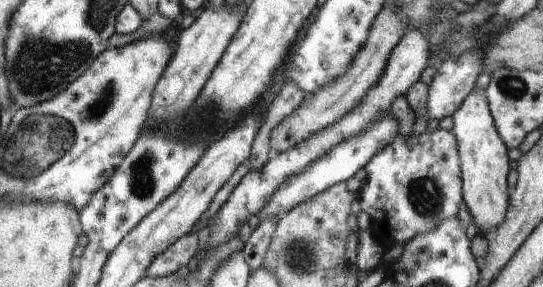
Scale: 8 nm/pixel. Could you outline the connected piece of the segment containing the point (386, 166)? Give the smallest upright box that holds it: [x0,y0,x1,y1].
[358,129,464,250]

